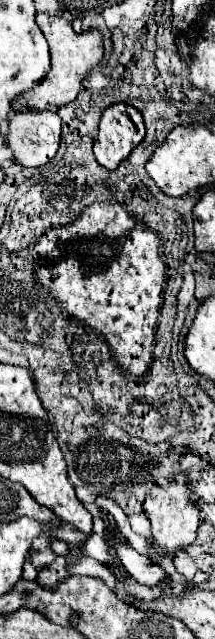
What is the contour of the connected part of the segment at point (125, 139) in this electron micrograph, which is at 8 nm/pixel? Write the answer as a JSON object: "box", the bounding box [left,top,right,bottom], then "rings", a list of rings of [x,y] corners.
{"box":[94,103,144,171],"rings":[[[114,103],[102,111],[98,135],[94,139],[94,155],[102,167],[110,171],[116,169],[144,139],[142,115],[138,125],[136,119],[132,119],[134,115],[140,115],[140,111],[126,103]]]}

